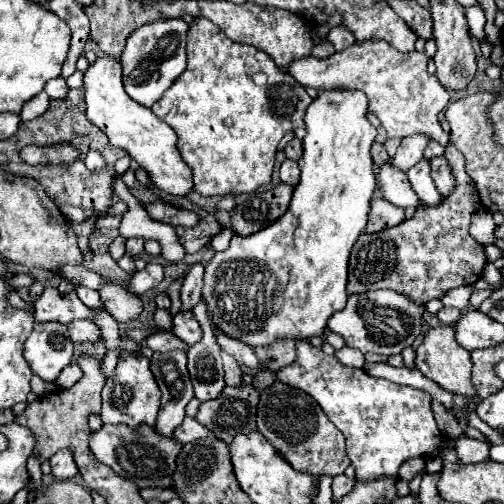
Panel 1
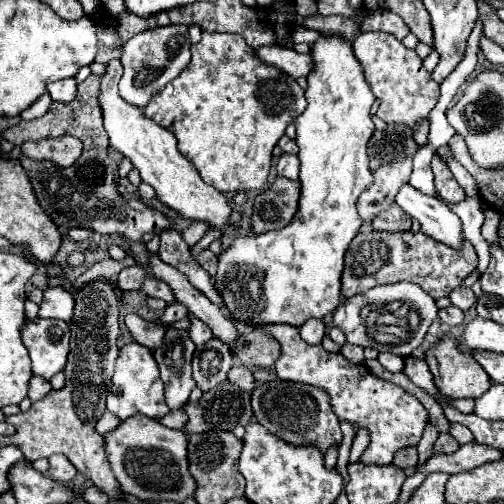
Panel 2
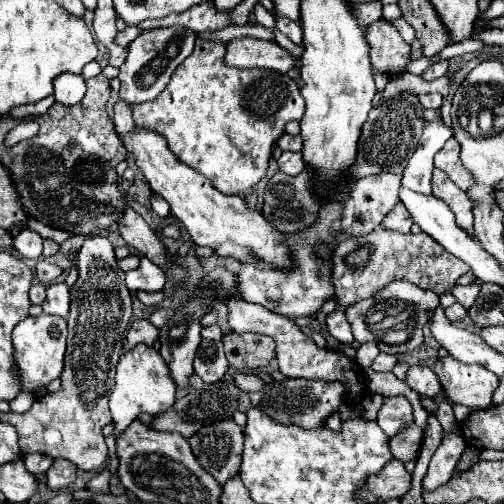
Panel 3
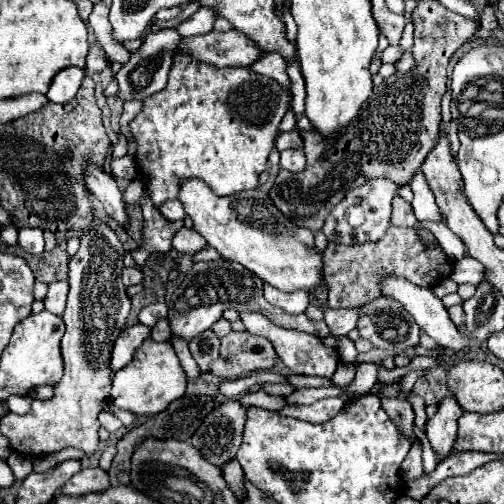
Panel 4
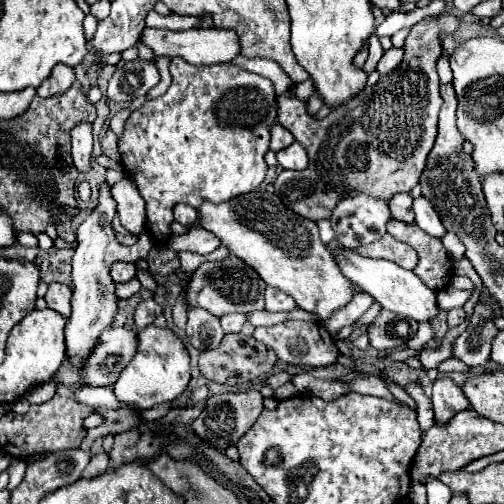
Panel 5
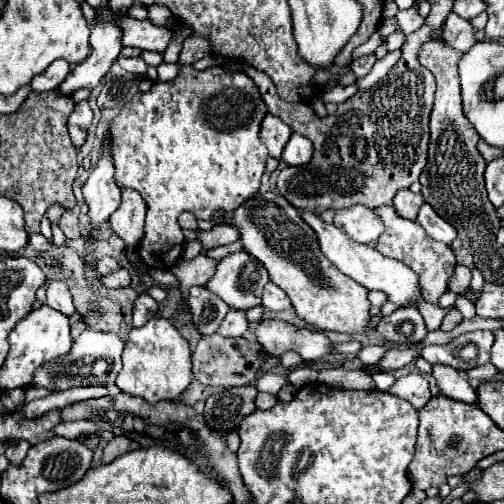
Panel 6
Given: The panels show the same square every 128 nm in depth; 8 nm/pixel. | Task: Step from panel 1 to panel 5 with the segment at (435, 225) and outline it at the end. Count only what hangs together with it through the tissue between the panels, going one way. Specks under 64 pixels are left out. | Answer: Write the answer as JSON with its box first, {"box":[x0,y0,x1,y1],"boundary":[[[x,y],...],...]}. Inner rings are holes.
{"box":[352,234,418,270],"boundary":[[[390,234],[382,236],[378,242],[372,242],[372,244],[366,244],[366,246],[358,246],[352,252],[358,254],[358,256],[364,256],[364,258],[390,260],[390,262],[406,268],[406,270],[414,270],[416,264],[418,264],[416,250],[412,246],[396,240]]]}

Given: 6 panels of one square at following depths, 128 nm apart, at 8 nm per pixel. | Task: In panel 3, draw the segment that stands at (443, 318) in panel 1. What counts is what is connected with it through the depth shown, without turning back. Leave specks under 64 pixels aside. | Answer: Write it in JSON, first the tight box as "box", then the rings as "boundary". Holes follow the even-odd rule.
{"box":[444,302,466,324],"boundary":[[[456,302],[454,306],[450,306],[450,308],[446,308],[444,312],[446,312],[446,318],[448,318],[452,324],[456,324],[456,322],[460,322],[460,320],[466,318],[466,310],[464,310],[464,306],[458,304],[458,302]]]}

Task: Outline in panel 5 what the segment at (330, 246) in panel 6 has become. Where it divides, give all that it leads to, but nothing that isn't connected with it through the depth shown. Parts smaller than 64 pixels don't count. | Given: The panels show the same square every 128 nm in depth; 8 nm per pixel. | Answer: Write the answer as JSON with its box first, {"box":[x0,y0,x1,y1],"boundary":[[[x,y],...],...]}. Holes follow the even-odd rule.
{"box":[336,248,438,322],"boundary":[[[342,248],[336,254],[336,262],[338,262],[342,274],[348,280],[356,282],[364,292],[368,292],[382,308],[396,312],[400,316],[412,318],[416,322],[432,322],[438,316],[436,292],[426,288],[426,284],[422,284],[422,280],[414,272],[408,272],[408,270],[400,268],[398,264],[388,262],[388,260],[372,260],[372,258],[356,256],[356,254],[348,252],[346,248]]]}

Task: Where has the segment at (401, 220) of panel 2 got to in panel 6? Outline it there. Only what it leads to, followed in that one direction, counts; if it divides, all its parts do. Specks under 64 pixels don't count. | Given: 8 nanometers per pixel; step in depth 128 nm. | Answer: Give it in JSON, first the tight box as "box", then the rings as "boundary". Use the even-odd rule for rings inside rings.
{"box":[394,190,424,220],"boundary":[[[400,190],[394,198],[394,208],[400,216],[408,220],[416,220],[416,212],[424,204],[424,198],[420,194],[412,194],[410,190]]]}

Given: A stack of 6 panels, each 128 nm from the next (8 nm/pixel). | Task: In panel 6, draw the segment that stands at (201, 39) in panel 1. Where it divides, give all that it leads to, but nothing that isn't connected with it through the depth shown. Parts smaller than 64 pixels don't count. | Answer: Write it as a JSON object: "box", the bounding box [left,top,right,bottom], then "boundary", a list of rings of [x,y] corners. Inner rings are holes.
{"box":[110,66,268,270],"boundary":[[[180,66],[178,76],[172,80],[172,84],[170,82],[156,82],[148,92],[134,94],[134,98],[128,100],[124,104],[124,108],[120,110],[120,114],[110,122],[112,154],[114,154],[114,166],[116,166],[116,182],[118,182],[120,188],[134,188],[134,190],[138,190],[140,196],[144,198],[146,206],[148,206],[144,238],[142,238],[142,242],[136,248],[138,256],[142,258],[142,262],[148,268],[168,270],[182,256],[184,238],[182,238],[182,228],[178,226],[178,214],[180,212],[188,210],[188,212],[192,212],[200,220],[210,220],[214,216],[214,212],[218,212],[218,210],[234,210],[244,200],[248,200],[252,194],[258,192],[260,178],[262,178],[264,166],[266,166],[266,156],[268,156],[268,150],[266,150],[264,142],[260,140],[260,124],[262,124],[266,114],[268,114],[268,108],[266,108],[266,104],[264,104],[264,100],[260,96],[260,90],[256,88],[254,80],[248,74],[244,74],[244,72],[230,72],[230,70],[224,70],[220,66],[214,66],[214,68],[208,68],[208,70],[194,70],[192,66]]]}

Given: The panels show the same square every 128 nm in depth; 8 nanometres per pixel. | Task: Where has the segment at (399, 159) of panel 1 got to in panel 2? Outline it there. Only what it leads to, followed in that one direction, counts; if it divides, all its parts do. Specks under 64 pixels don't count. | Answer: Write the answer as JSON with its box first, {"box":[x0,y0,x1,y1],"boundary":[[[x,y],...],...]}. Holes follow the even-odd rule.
{"box":[358,156,412,222],"boundary":[[[412,156],[376,168],[372,172],[374,182],[360,196],[360,204],[358,204],[360,216],[366,222],[370,222],[378,212],[386,210],[394,202],[394,196],[400,190],[400,186],[408,182],[410,172],[412,172]]]}

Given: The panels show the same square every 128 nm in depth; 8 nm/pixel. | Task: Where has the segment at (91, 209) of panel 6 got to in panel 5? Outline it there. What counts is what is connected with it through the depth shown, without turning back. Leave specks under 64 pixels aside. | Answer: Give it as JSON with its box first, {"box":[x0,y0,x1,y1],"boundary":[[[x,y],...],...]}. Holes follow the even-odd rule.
{"box":[66,184,152,370],"boundary":[[[104,184],[100,190],[100,204],[76,230],[76,250],[72,256],[72,314],[66,322],[66,354],[76,370],[84,368],[92,350],[100,342],[100,334],[112,328],[114,316],[118,314],[120,298],[116,296],[116,284],[110,276],[112,264],[136,262],[152,248],[152,238],[148,234],[142,234],[134,246],[122,246],[112,230],[114,214],[116,202],[112,200],[110,186]]]}

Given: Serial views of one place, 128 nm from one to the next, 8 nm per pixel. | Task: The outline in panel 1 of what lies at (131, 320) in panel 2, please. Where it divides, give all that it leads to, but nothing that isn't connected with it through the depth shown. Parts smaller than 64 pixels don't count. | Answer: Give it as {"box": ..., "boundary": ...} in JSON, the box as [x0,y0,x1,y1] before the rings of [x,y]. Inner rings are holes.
{"box":[148,332,188,352],"boundary":[[[156,332],[148,336],[148,346],[154,352],[172,352],[172,350],[188,350],[188,344],[184,344],[180,338],[176,338],[172,332]]]}

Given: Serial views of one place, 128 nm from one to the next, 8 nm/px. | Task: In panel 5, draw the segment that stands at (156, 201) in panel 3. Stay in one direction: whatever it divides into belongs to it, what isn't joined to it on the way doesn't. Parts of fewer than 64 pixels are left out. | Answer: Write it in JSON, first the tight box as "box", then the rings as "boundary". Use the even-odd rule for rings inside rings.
{"box":[174,204,198,226],"boundary":[[[176,204],[174,206],[174,220],[176,222],[186,226],[186,224],[196,222],[196,218],[198,218],[198,214],[196,214],[196,210],[192,206],[188,206],[188,204]]]}

